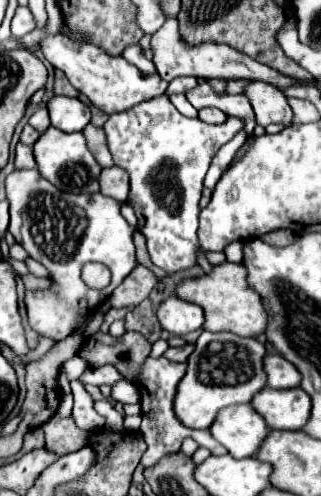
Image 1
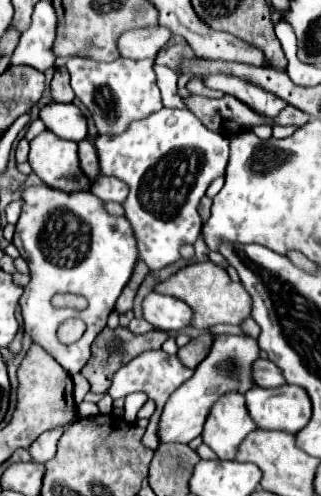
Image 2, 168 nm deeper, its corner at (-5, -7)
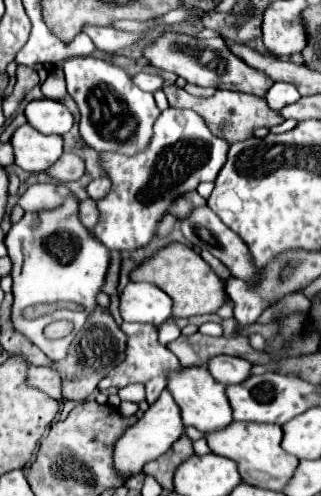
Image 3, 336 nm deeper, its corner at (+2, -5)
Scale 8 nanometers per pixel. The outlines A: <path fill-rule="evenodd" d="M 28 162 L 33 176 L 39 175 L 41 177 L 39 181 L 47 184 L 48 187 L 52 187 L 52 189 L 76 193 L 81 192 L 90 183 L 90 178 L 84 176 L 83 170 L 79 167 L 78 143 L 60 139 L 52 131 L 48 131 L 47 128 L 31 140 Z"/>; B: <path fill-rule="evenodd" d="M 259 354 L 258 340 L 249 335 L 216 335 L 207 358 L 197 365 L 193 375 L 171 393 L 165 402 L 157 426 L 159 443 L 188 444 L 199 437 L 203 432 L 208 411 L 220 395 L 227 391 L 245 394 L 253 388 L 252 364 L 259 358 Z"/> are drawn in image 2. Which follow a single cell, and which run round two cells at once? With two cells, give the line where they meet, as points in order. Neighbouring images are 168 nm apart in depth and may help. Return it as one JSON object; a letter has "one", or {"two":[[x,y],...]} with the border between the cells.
{"A":"one","B":"one"}

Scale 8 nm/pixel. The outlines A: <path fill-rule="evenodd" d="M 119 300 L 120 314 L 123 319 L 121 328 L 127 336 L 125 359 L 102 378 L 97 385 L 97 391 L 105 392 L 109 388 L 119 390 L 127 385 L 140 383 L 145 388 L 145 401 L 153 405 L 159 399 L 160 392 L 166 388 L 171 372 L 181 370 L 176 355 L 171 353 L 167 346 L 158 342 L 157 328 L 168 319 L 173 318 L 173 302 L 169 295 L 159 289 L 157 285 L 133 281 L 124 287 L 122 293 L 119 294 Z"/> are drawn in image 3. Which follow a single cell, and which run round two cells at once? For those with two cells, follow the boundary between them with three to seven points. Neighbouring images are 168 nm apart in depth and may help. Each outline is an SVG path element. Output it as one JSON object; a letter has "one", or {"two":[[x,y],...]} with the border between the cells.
{"A":{"two":[[123,322],[143,322],[154,324],[157,327]]}}

